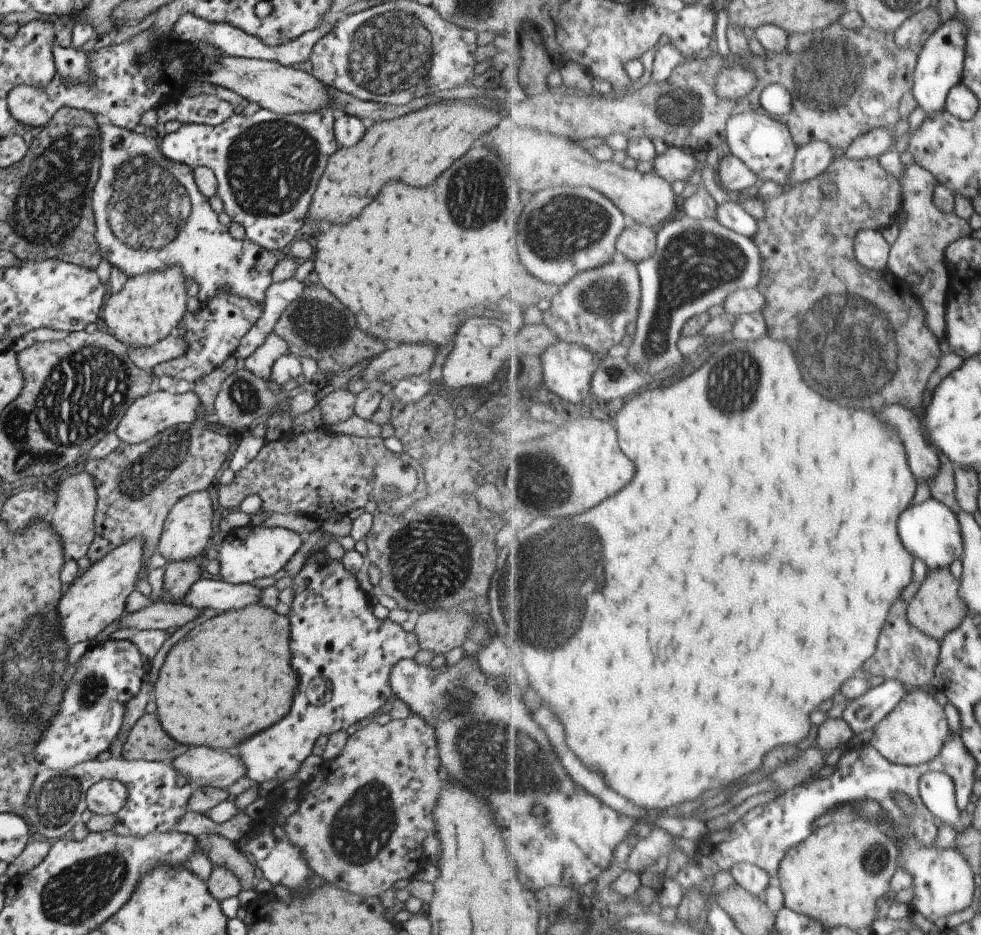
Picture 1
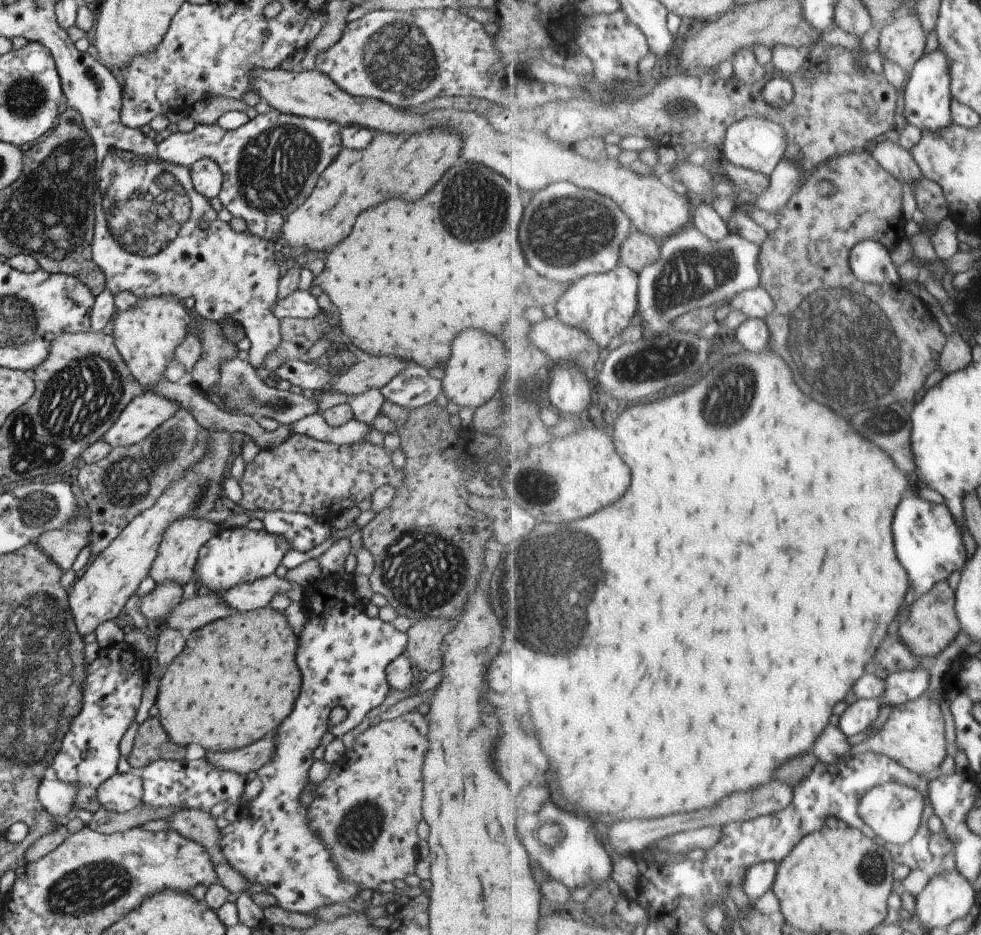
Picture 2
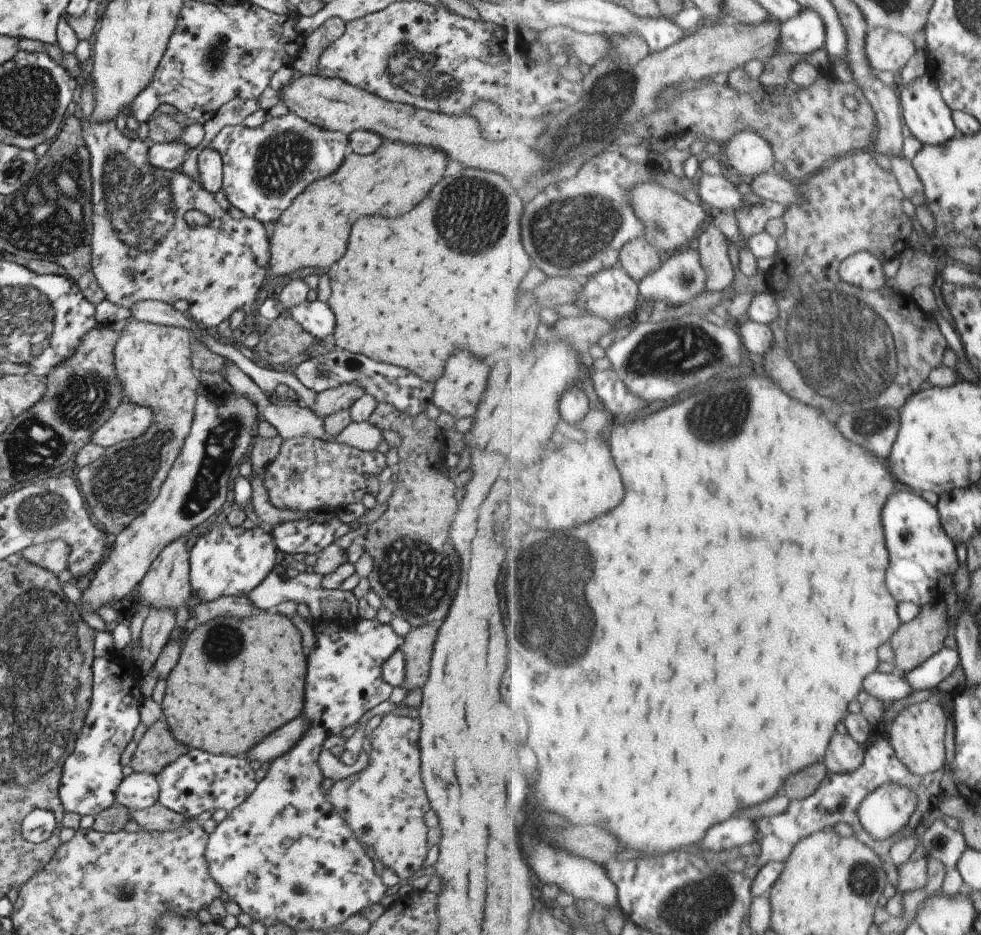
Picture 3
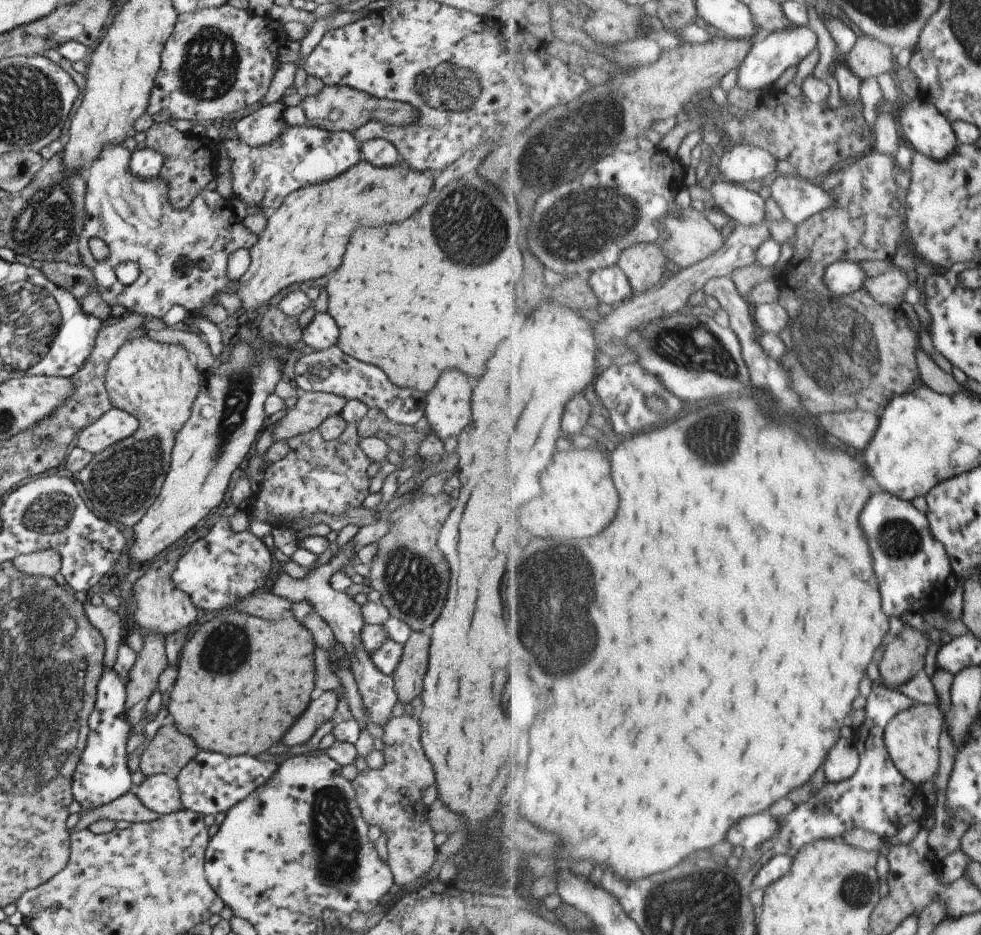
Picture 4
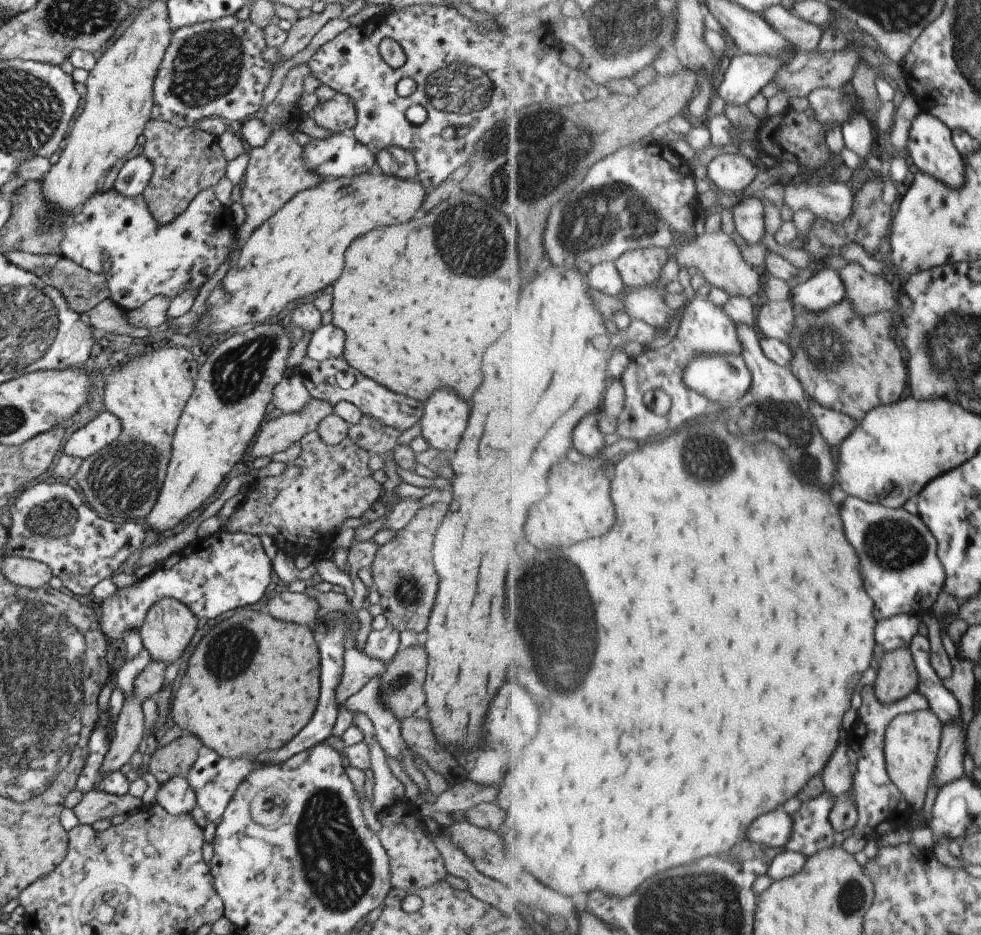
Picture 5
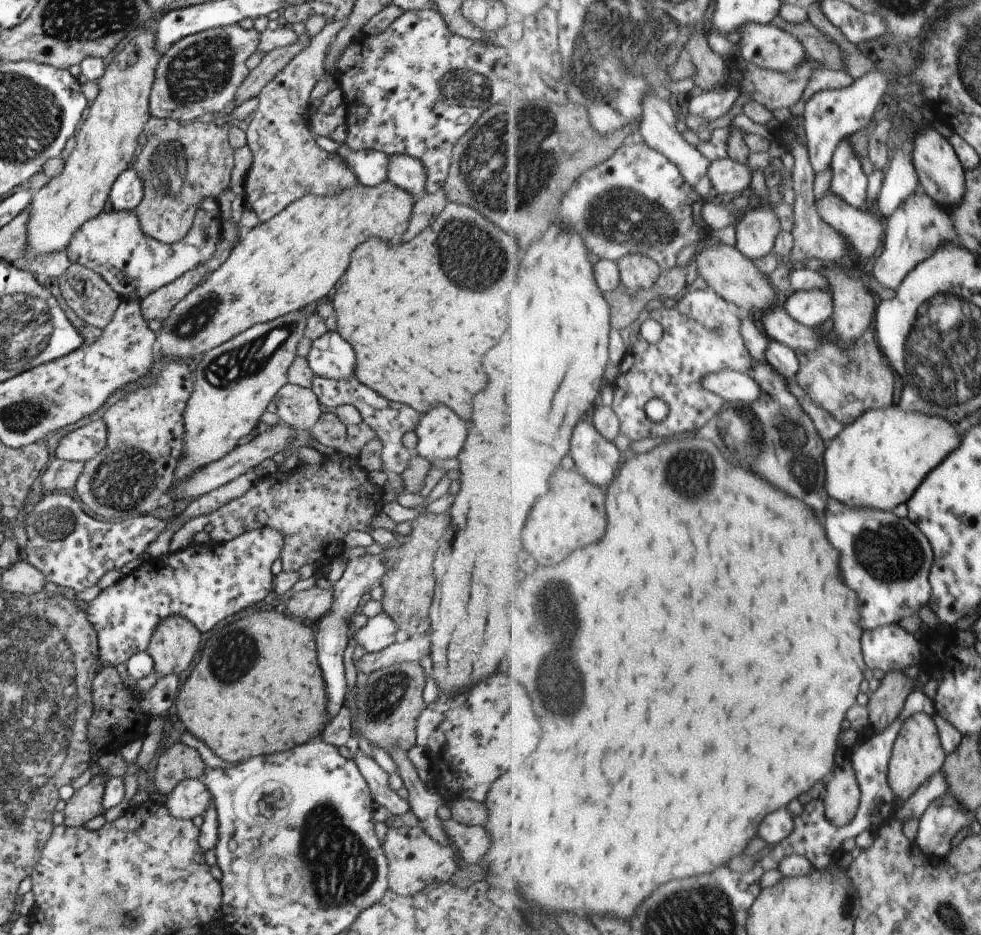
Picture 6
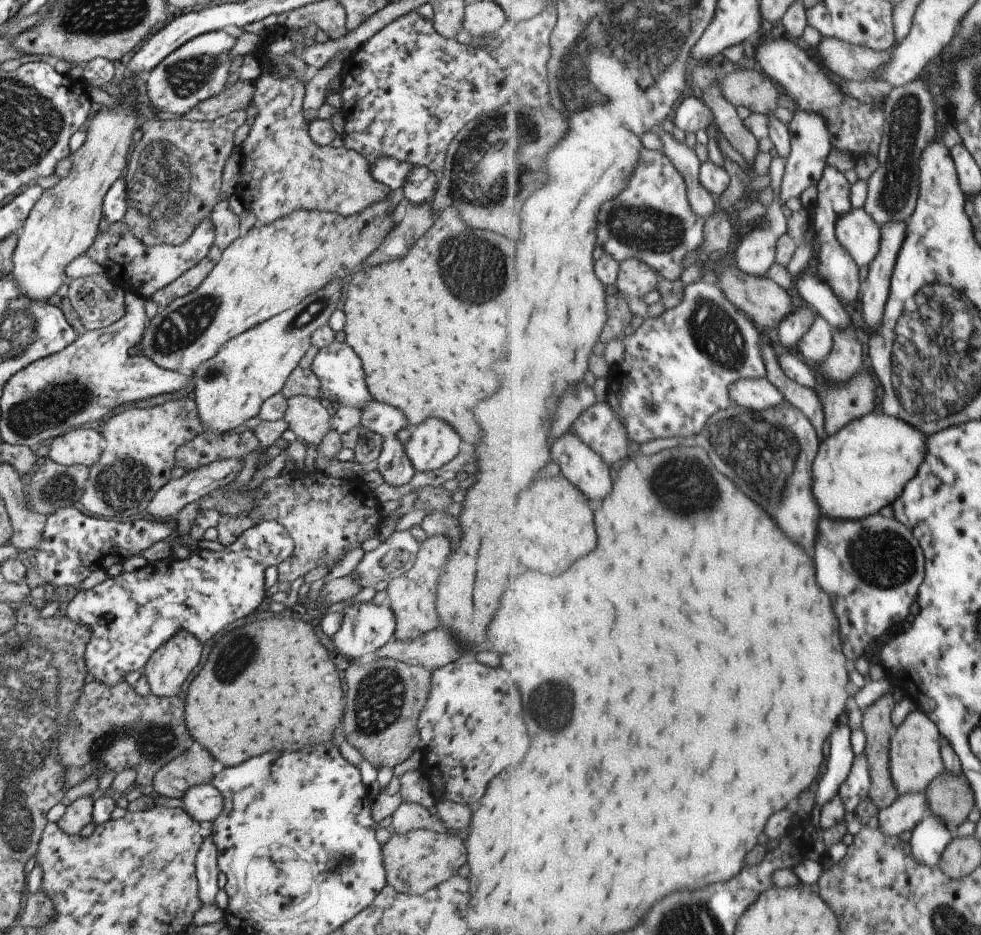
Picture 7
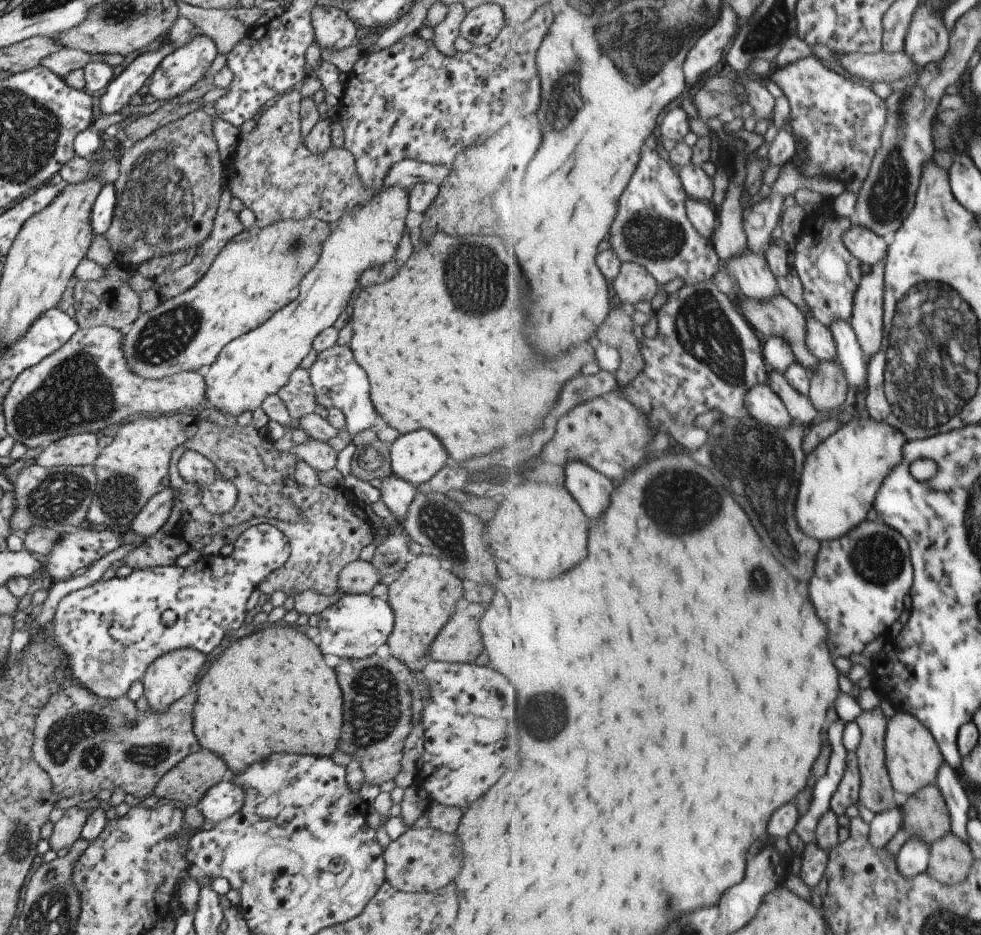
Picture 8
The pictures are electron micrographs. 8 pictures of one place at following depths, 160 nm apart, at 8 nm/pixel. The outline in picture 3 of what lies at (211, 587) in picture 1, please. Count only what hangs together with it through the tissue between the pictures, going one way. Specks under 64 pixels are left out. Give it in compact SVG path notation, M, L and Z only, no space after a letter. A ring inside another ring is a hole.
M273 569L265 578L245 596L250 600L255 610L273 610L280 602L291 600L295 604L304 602L309 609L309 616L313 621L329 620L346 625L351 623L351 618L357 615L357 599L349 591L338 589L324 589L320 587L319 581L322 576L316 575L309 569L304 573L290 573L287 576L278 569Z

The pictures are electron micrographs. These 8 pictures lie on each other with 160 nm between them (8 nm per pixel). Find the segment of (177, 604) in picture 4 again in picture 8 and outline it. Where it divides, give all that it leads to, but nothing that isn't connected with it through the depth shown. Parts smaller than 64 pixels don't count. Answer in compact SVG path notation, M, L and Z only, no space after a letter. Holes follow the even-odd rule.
M189 647L163 653L150 662L140 678L143 686L142 695L146 698L149 709L157 712L164 711L174 700L181 698L191 688L203 664L205 664L205 655Z

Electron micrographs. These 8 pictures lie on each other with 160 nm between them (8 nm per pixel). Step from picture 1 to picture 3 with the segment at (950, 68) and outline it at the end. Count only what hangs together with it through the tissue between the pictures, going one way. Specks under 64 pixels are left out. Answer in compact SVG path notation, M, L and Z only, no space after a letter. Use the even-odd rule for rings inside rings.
M925 73L921 78L916 78L911 84L905 85L899 92L902 102L904 122L915 136L924 145L940 145L950 142L959 134L955 124L952 108L943 98L942 89L929 74Z

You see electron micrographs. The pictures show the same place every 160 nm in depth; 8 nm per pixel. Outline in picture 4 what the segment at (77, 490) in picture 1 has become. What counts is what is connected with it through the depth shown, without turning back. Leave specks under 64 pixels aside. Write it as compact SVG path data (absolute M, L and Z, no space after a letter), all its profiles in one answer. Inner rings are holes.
M43 550L33 554L21 554L11 564L17 572L31 577L52 578L59 571L60 558L55 550Z

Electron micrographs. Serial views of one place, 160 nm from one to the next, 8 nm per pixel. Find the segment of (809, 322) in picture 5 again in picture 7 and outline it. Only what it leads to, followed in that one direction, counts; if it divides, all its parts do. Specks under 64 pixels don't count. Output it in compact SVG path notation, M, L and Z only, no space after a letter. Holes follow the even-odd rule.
M805 362L811 366L811 370L816 376L817 384L819 384L819 390L814 390L819 398L820 402L824 406L824 413L826 414L826 429L828 436L837 434L847 424L854 420L861 419L862 416L869 414L875 410L877 406L877 398L880 400L878 403L881 404L881 395L877 397L877 388L879 388L879 380L876 379L876 374L871 370L871 366L861 369L856 375L853 375L848 381L844 383L830 383L824 379L822 372L820 371L821 363Z

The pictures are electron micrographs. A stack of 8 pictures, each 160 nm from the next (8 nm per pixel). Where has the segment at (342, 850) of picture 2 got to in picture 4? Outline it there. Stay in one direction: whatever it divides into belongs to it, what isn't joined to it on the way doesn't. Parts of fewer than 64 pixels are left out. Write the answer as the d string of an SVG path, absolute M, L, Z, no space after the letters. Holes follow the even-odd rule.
M401 715L387 720L382 726L383 767L358 772L351 780L361 817L368 826L377 826L385 834L387 860L394 887L405 886L430 872L436 860L434 833L427 822L427 808L423 808L421 792L434 784L431 764L420 744L420 725L416 717Z

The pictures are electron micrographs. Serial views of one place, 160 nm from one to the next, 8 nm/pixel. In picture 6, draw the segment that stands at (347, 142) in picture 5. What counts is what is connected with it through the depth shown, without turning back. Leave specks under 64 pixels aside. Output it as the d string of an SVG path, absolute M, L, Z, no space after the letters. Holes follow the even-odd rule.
M343 144L337 148L336 154L355 174L358 185L373 187L387 178L389 158L383 152L375 150L353 152Z

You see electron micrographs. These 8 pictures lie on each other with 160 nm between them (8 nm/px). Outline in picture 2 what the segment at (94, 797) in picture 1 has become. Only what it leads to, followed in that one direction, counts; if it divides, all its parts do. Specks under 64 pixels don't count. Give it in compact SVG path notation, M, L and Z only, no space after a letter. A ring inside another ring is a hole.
M132 771L115 774L107 778L97 791L100 810L115 813L128 813L141 804L143 786L141 778Z

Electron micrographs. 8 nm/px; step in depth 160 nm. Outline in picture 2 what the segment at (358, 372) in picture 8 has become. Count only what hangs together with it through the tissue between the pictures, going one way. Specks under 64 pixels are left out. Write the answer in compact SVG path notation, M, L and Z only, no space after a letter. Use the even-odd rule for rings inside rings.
M295 290L289 296L274 302L273 316L278 320L281 318L313 318L315 314L319 314L319 307L316 299L308 290Z

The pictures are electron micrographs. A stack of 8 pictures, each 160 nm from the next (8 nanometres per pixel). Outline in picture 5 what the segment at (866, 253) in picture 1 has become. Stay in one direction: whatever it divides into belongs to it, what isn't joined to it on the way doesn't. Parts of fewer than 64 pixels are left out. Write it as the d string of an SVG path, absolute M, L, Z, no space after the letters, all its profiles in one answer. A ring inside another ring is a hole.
M824 267L814 271L813 276L804 284L791 289L789 300L796 310L823 312L840 304L845 299L847 288L837 270Z

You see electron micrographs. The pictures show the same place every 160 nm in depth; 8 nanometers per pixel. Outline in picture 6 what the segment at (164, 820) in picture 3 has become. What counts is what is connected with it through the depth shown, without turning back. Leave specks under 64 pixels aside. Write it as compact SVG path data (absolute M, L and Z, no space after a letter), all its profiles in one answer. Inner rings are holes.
M100 772L93 776L85 786L73 792L73 796L66 800L65 808L61 812L63 825L67 827L84 827L95 816L105 811L101 806L105 774Z

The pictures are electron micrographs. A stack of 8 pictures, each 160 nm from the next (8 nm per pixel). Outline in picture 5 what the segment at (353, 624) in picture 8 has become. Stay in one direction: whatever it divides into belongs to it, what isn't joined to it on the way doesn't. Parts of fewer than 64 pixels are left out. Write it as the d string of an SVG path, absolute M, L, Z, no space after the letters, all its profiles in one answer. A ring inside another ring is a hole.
M387 623L385 628L372 631L367 636L365 648L363 648L362 652L387 664L400 649L401 636L401 632Z

